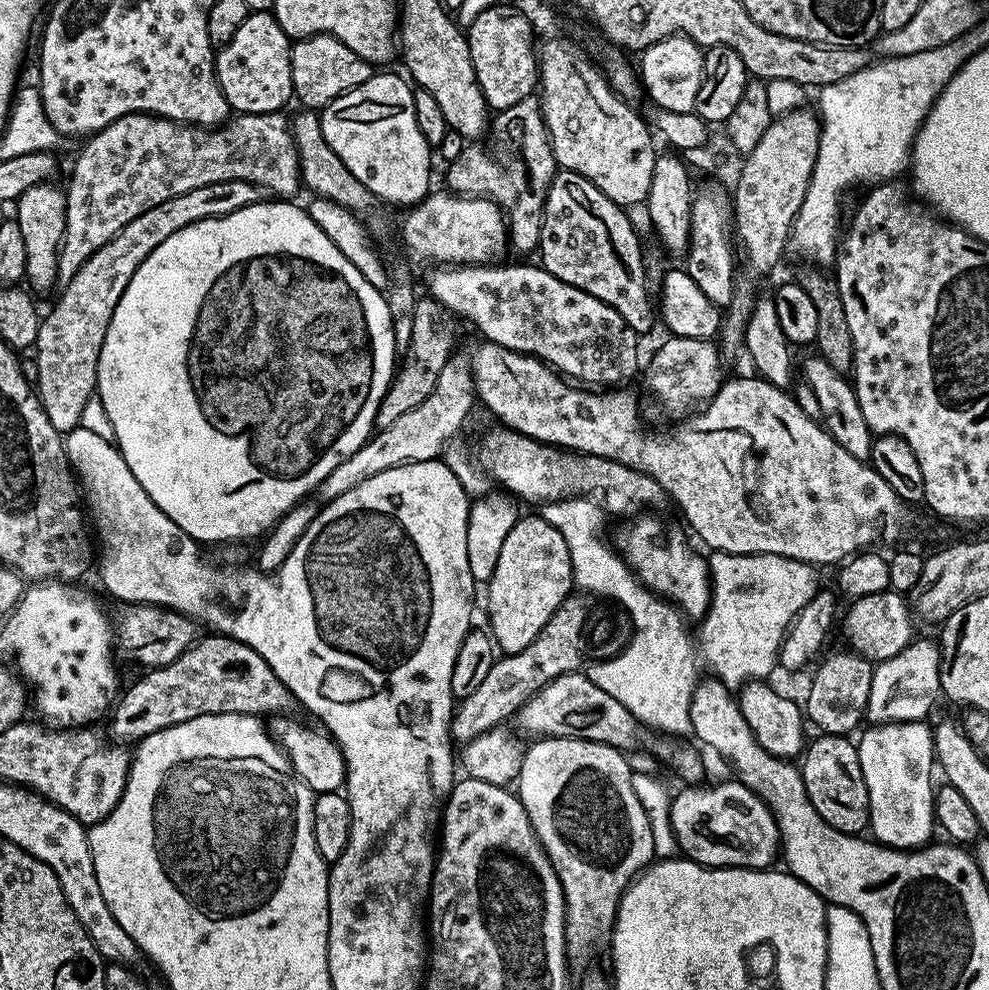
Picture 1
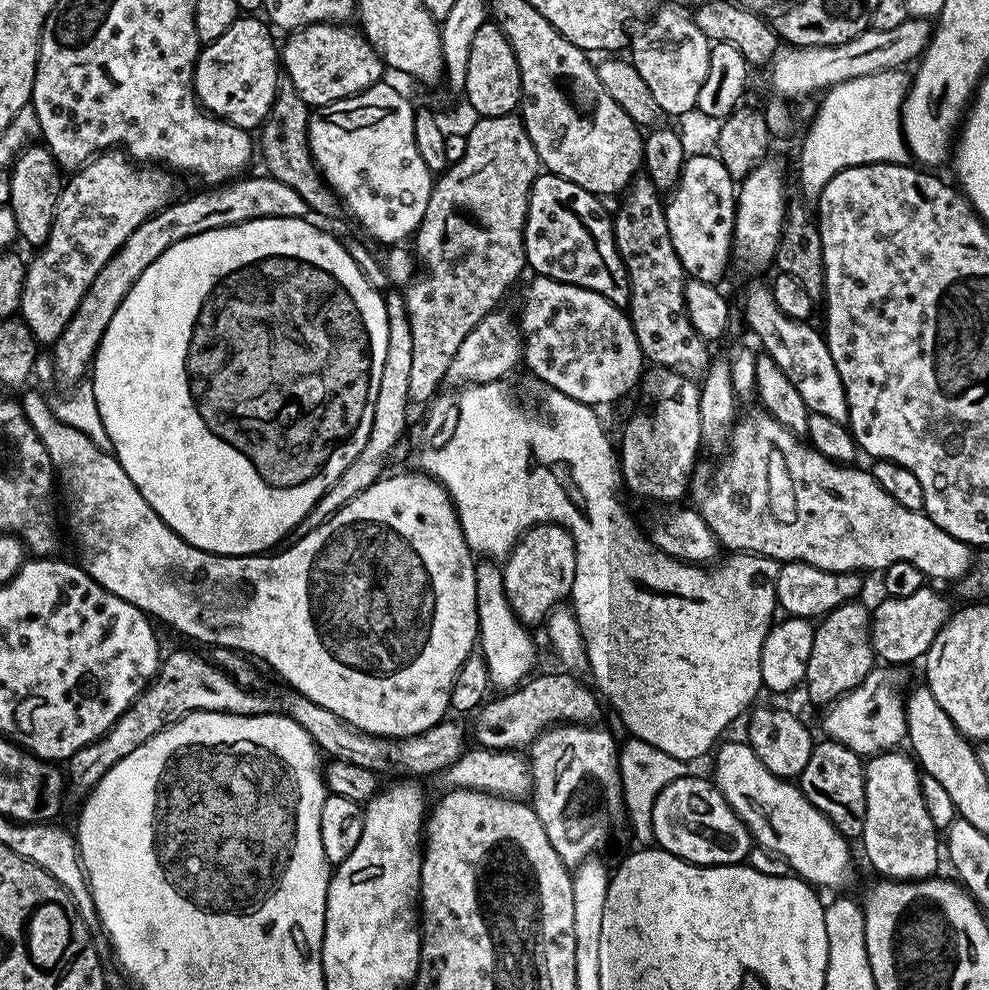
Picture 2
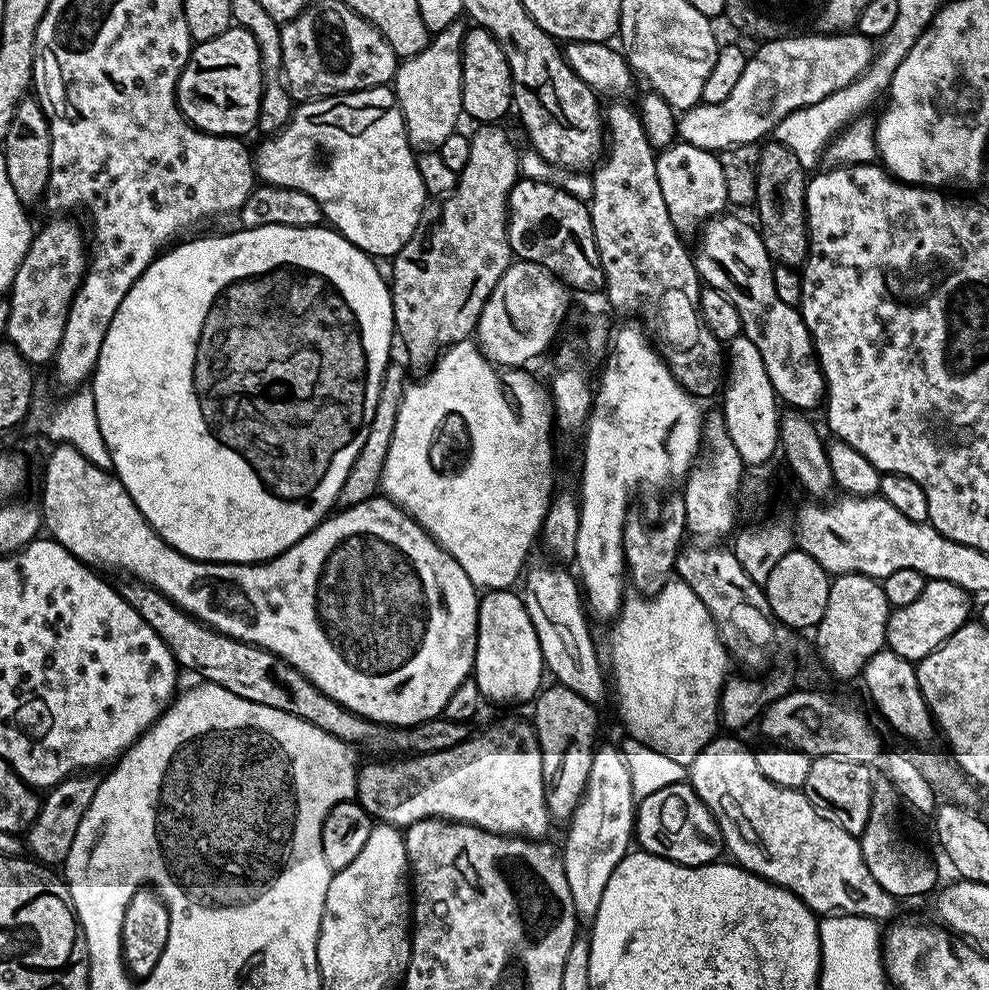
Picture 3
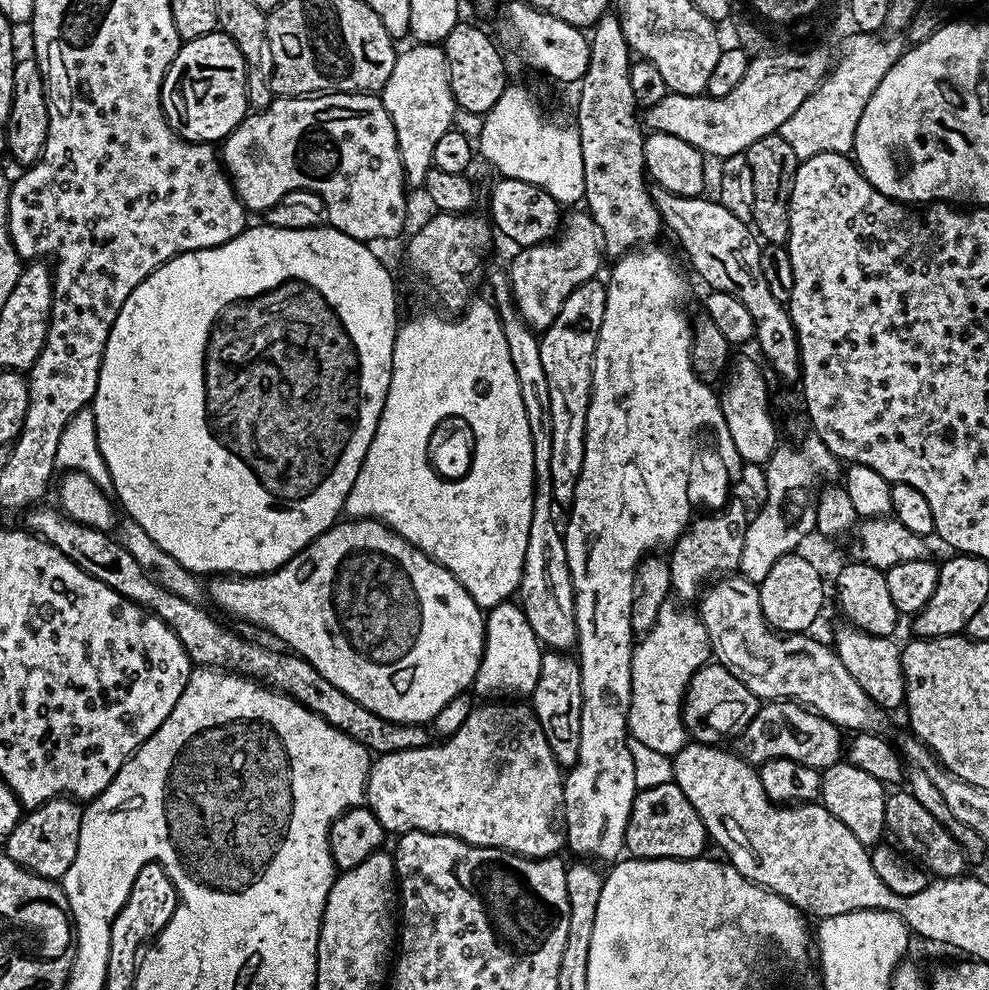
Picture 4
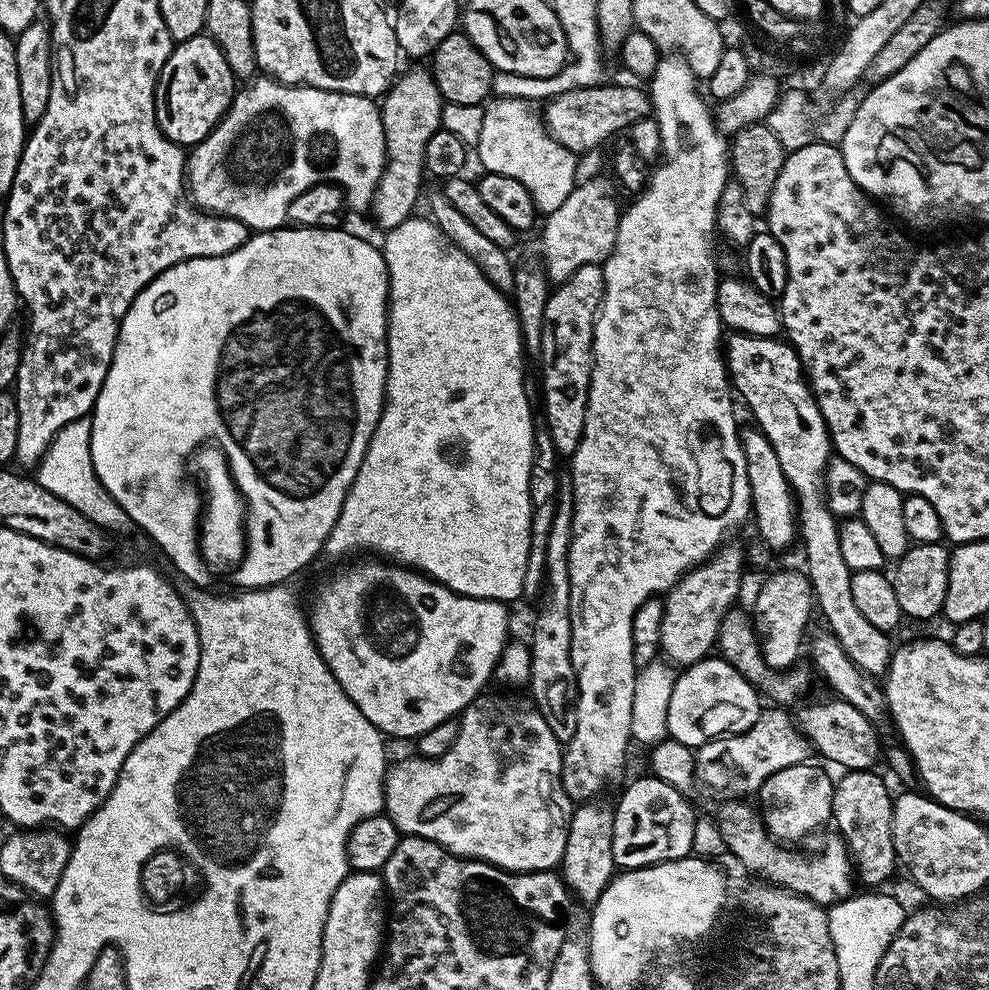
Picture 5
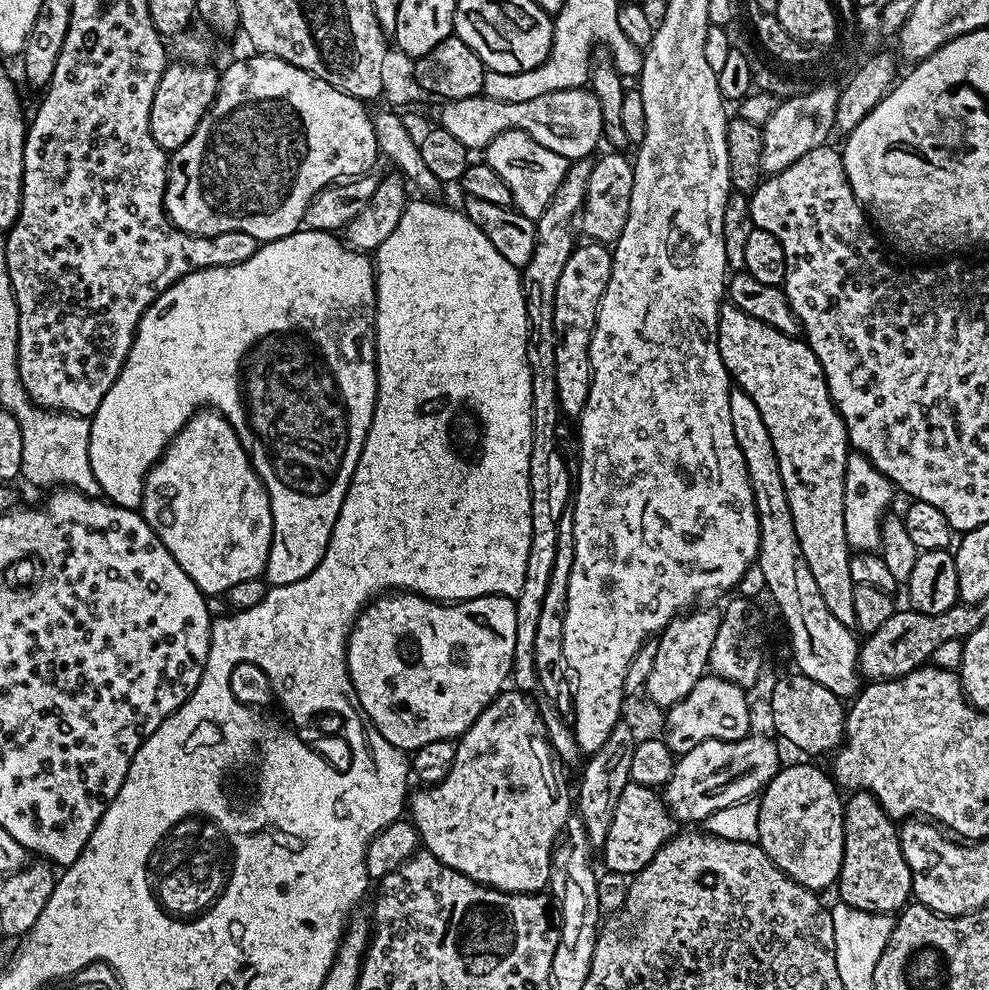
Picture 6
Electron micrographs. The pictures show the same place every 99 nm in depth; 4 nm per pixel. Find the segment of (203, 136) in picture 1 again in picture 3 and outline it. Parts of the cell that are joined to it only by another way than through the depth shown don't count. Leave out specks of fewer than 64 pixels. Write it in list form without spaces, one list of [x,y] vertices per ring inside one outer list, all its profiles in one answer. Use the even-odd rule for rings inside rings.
[[[52,218],[44,229],[37,231],[26,250],[26,258],[18,266],[12,279],[12,286],[6,299],[10,306],[10,322],[8,323],[7,343],[22,354],[33,366],[51,365],[56,358],[56,351],[62,342],[62,330],[66,330],[66,318],[70,314],[70,306],[74,294],[80,288],[80,282],[88,267],[88,248],[86,247],[86,232],[79,228],[72,218]]]

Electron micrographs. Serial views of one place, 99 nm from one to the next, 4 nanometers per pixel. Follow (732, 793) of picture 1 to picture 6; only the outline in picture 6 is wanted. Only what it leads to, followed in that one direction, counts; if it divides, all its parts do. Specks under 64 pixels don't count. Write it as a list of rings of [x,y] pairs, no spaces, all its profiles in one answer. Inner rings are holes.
[[[629,782],[626,790],[622,790],[622,798],[618,798],[618,806],[614,806],[614,822],[610,822],[610,832],[602,849],[604,864],[623,878],[631,877],[642,871],[677,831],[677,821],[668,811],[663,795],[656,788]]]

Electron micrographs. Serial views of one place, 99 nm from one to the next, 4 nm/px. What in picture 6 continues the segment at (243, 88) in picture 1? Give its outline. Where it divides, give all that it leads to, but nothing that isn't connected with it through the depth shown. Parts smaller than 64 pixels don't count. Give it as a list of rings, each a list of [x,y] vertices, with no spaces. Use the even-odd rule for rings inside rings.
[[[174,62],[165,67],[160,75],[158,86],[154,90],[154,102],[150,106],[150,130],[154,134],[154,142],[159,148],[171,154],[176,151],[190,134],[202,122],[216,97],[218,83],[217,69],[208,68],[207,63]]]

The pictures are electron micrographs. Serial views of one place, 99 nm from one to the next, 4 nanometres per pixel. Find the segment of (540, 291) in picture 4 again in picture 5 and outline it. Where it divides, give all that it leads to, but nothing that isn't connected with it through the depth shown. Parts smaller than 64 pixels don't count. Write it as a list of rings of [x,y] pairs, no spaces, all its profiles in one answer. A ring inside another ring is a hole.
[[[581,179],[562,206],[547,213],[545,219],[548,221],[540,236],[538,252],[544,261],[549,281],[558,285],[570,278],[574,270],[582,270],[582,266],[603,265],[614,250],[621,215],[622,204],[616,201],[606,181]]]

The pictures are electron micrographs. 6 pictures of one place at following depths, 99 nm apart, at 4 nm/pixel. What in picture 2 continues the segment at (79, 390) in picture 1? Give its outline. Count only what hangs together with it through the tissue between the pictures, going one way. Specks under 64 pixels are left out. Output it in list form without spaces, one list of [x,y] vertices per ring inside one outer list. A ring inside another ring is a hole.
[[[267,174],[247,176],[221,186],[207,187],[204,190],[206,192],[200,192],[197,196],[188,196],[185,200],[177,199],[167,204],[156,215],[146,218],[146,222],[142,222],[142,226],[138,226],[134,234],[126,238],[126,242],[112,255],[110,262],[106,262],[98,278],[94,278],[90,290],[84,296],[84,301],[80,303],[80,309],[74,314],[66,330],[62,330],[62,334],[51,349],[52,356],[56,359],[56,372],[60,375],[62,383],[75,386],[85,379],[90,361],[95,357],[96,348],[100,345],[100,339],[104,337],[106,326],[122,302],[122,298],[132,289],[142,270],[146,270],[146,266],[150,266],[154,258],[170,250],[174,242],[182,242],[186,238],[194,238],[194,234],[234,226],[247,220],[304,218],[309,215],[306,202],[293,188]]]

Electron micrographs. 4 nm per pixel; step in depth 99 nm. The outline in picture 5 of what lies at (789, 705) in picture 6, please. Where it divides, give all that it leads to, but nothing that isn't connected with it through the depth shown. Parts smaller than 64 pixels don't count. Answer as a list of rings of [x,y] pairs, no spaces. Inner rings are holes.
[[[831,698],[832,700],[820,700],[817,704],[801,703],[795,709],[794,719],[796,725],[800,727],[804,737],[808,739],[809,744],[817,753],[821,752],[826,759],[832,764],[837,764],[840,770],[851,770],[853,772],[866,772],[877,767],[876,763],[882,760],[882,744],[876,741],[877,725],[871,720],[867,720],[862,714],[862,710],[854,710],[854,706],[850,706],[850,702],[839,698]]]

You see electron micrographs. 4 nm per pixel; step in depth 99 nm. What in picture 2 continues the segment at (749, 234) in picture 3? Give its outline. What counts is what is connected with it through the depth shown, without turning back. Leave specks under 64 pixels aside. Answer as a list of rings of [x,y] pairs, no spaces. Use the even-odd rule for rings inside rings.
[[[754,286],[744,298],[744,318],[749,328],[758,336],[764,348],[763,351],[778,364],[778,368],[786,374],[790,382],[794,383],[794,388],[802,395],[802,400],[806,402],[809,411],[824,414],[835,421],[848,421],[848,403],[846,402],[845,387],[838,375],[838,368],[834,365],[834,360],[830,355],[828,344],[823,338],[823,333],[807,321],[792,320],[778,309],[778,304],[774,302],[771,289],[767,286]]]

